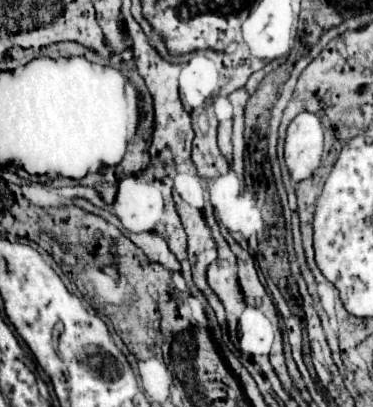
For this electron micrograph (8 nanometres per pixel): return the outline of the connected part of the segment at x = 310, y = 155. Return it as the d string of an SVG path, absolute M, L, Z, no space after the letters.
M301 111L287 127L285 163L293 181L303 181L315 173L323 153L323 125L311 111Z

